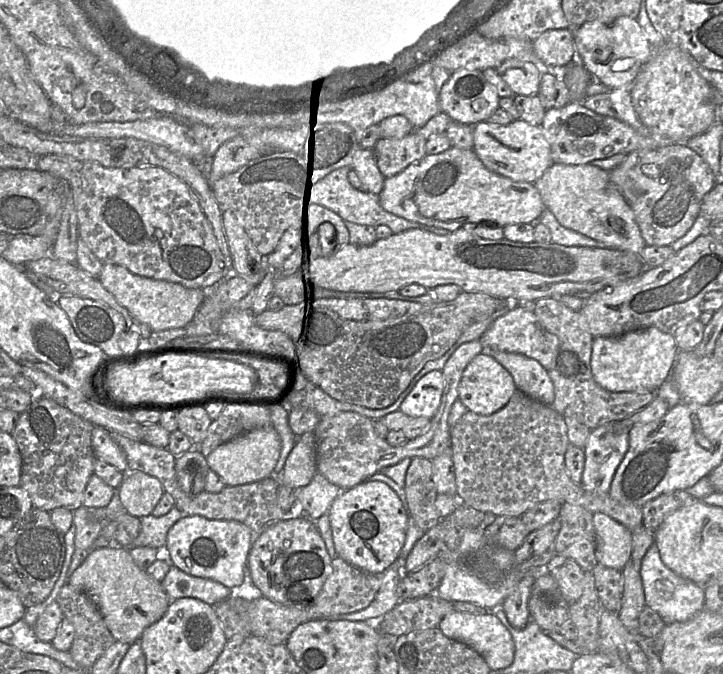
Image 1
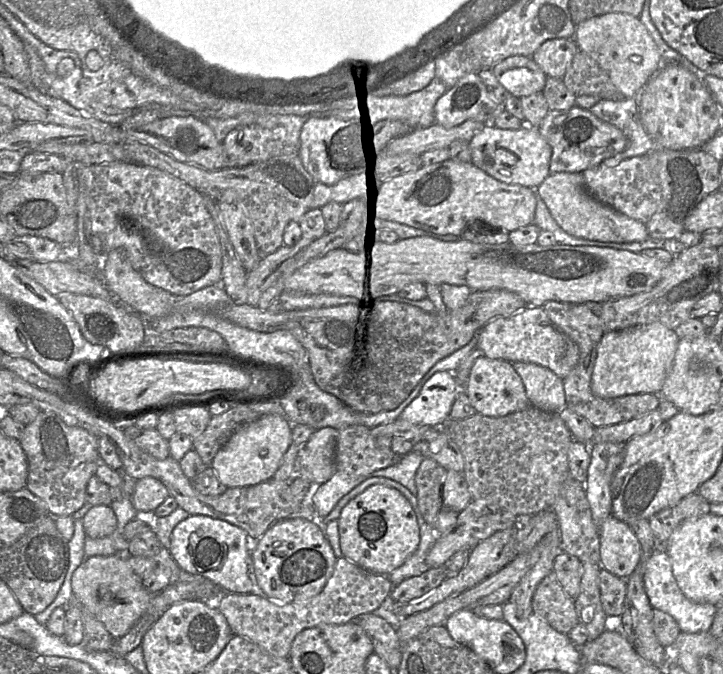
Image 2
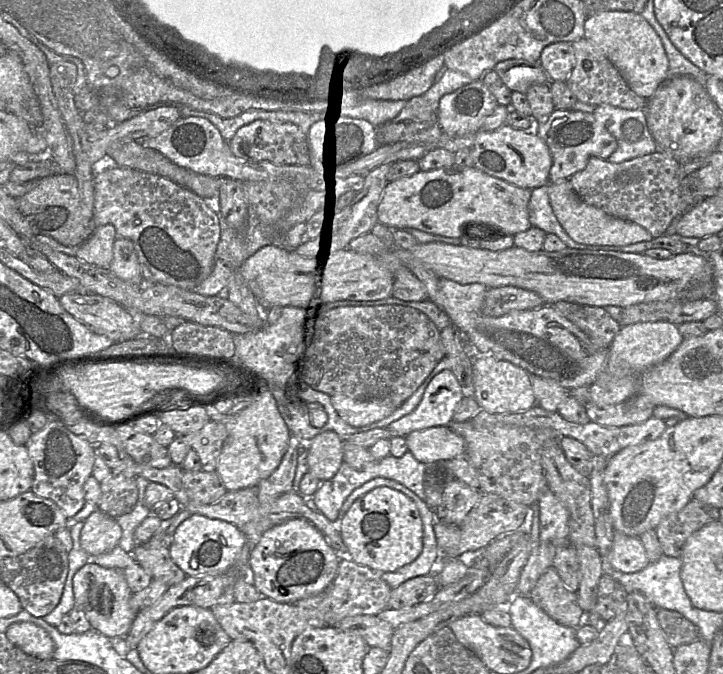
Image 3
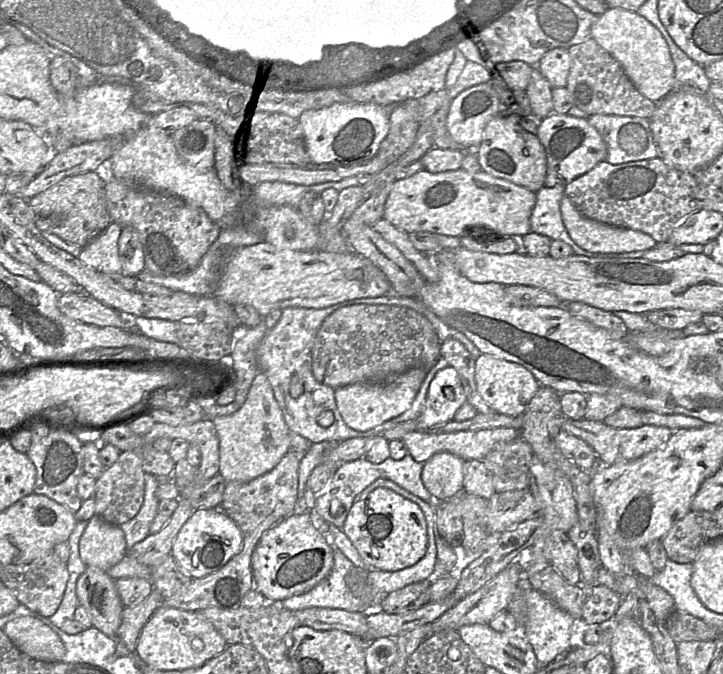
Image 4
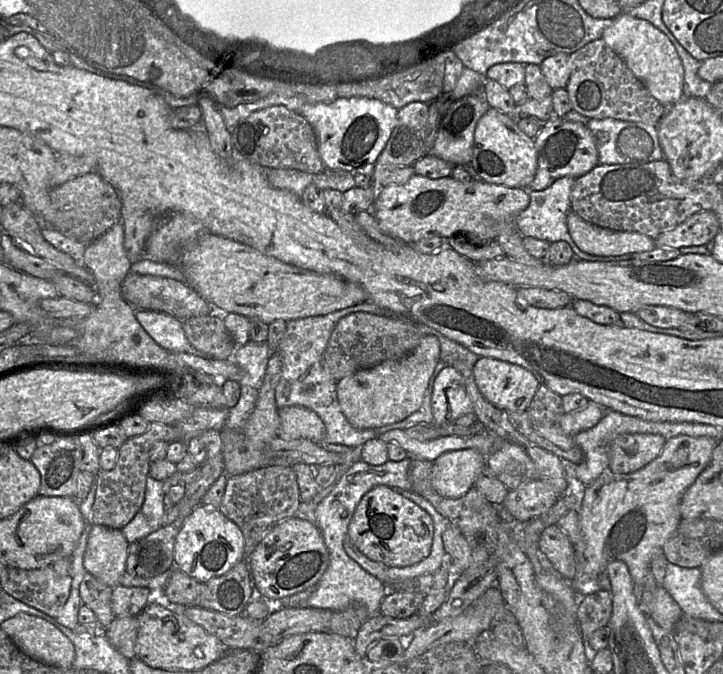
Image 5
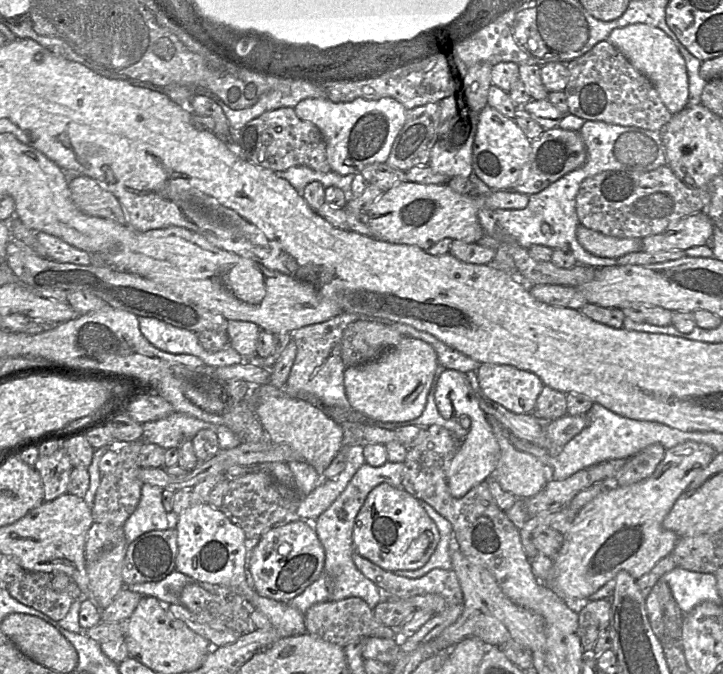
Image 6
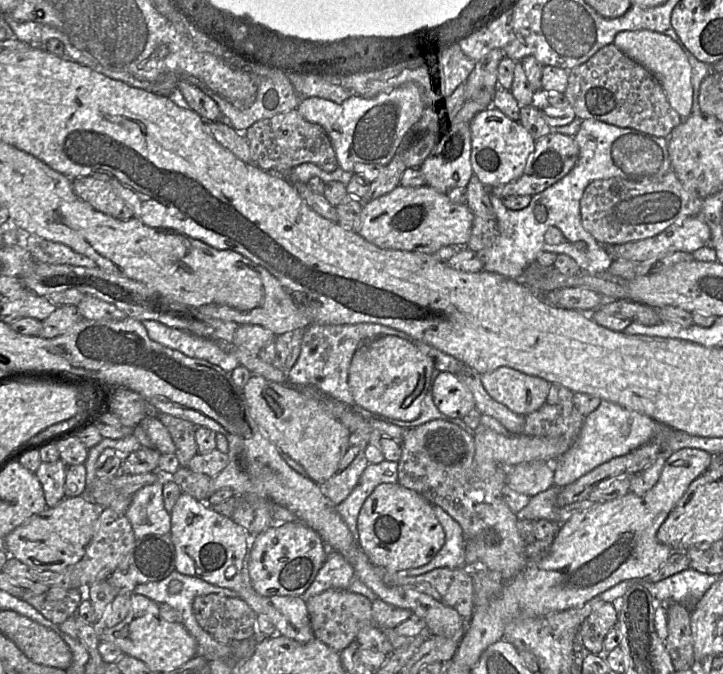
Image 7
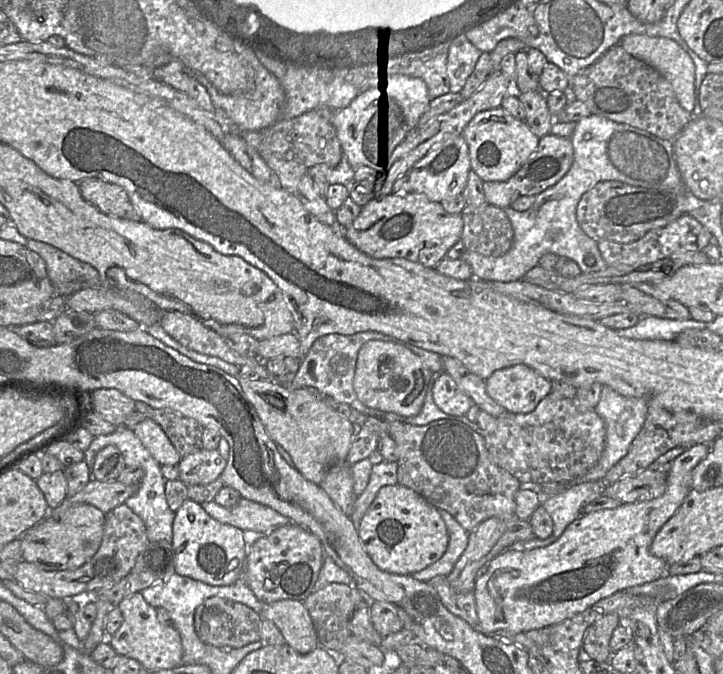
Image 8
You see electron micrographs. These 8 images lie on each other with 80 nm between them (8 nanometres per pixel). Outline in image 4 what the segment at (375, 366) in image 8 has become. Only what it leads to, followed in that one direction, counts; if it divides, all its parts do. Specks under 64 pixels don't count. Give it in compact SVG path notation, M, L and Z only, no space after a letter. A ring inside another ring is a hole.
M413 368L386 382L357 382L334 389L337 409L344 422L357 431L366 431L395 418L407 411L423 381L428 369Z

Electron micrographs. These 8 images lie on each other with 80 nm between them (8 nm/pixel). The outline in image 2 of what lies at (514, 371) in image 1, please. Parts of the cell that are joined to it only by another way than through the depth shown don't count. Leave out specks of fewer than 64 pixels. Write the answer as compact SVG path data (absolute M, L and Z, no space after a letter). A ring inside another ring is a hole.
M532 363L512 364L524 384L527 398L532 406L556 413L565 407L563 381L556 374L546 367Z

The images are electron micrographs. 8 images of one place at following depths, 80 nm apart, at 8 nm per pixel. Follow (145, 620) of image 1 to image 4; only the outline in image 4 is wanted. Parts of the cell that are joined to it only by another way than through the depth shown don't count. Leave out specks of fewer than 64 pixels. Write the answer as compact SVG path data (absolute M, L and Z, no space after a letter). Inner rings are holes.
M87 566L77 580L76 595L79 605L82 605L89 613L92 626L107 636L116 637L124 606L115 587L115 580L105 571L94 566Z

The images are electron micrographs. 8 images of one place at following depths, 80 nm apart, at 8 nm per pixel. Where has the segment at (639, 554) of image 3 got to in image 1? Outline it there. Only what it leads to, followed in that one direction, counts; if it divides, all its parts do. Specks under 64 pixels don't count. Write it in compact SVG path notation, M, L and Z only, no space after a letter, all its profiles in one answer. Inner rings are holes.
M604 513L593 514L597 562L621 571L632 552L632 533Z

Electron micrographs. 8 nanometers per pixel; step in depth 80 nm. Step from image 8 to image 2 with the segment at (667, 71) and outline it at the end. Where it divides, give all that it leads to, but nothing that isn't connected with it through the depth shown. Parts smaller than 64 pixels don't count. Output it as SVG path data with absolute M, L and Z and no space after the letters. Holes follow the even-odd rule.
M609 13L590 18L576 27L574 41L578 50L593 58L609 75L625 98L636 98L641 89L663 66L660 51L639 17Z

